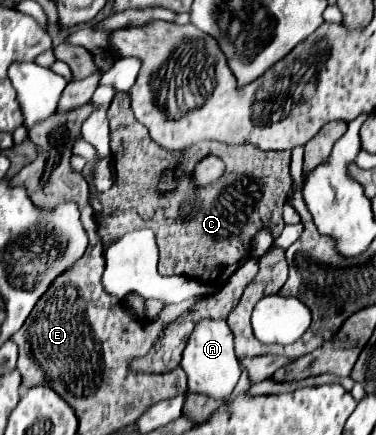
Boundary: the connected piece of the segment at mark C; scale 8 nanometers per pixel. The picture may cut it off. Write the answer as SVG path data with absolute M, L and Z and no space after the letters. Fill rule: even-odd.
M117 92L107 118L111 120L111 154L115 162L115 182L111 190L99 196L103 204L103 218L107 226L99 226L99 234L107 244L107 238L119 238L123 232L151 228L155 232L155 240L159 246L159 274L183 274L201 280L203 284L215 284L219 278L221 282L227 280L249 256L251 240L259 230L269 228L271 234L277 238L285 224L283 224L283 206L287 194L293 186L289 174L289 156L291 152L265 152L253 144L223 144L223 142L201 142L187 146L185 150L171 152L157 146L147 130L135 122L131 116L129 94ZM207 154L219 156L227 164L227 174L207 186L193 184L193 170L199 160Z

